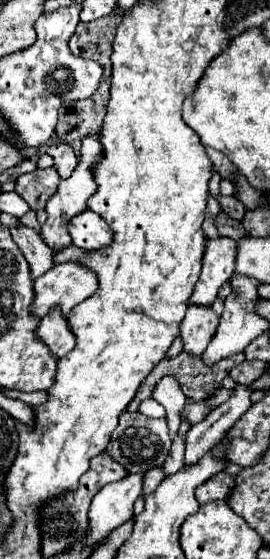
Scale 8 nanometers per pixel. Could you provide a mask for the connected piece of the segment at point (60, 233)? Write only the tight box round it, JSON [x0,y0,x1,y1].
[40,134,102,252]

